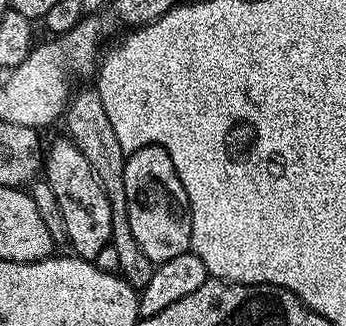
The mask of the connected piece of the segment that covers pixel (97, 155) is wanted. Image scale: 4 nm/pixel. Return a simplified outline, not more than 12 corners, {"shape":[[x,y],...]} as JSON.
{"shape":[[94,87],[68,99],[66,135],[113,214],[118,275],[149,286],[155,263],[129,226],[125,153]]}

